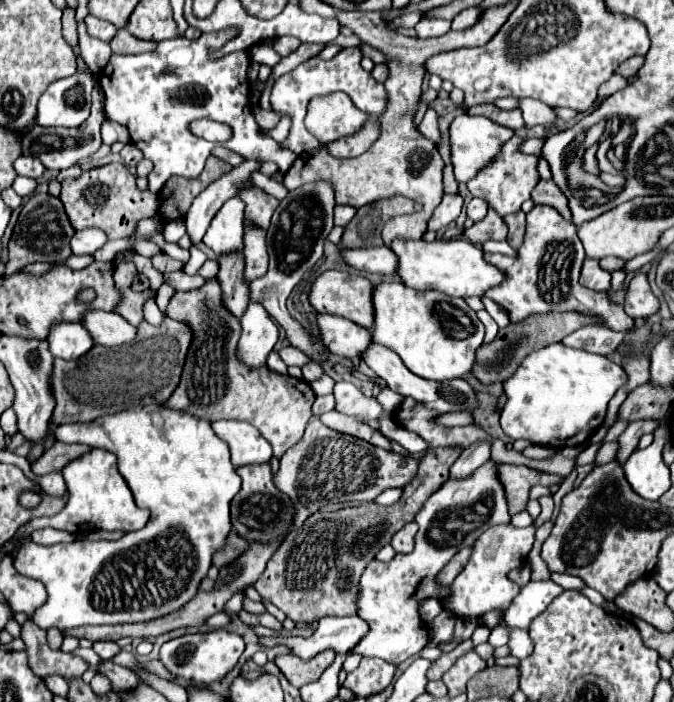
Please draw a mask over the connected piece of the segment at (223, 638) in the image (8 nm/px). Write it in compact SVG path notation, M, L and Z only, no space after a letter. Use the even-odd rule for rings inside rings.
M214 630L204 634L186 634L186 636L168 640L160 648L160 660L180 680L216 682L236 666L242 652L244 652L244 640L238 634L228 630Z

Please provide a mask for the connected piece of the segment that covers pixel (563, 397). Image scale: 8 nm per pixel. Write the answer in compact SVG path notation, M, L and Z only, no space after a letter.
M560 342L528 354L510 380L504 382L508 396L500 414L502 430L512 440L564 448L578 446L602 426L608 400L626 382L624 370L610 358L594 358L586 350L574 350Z

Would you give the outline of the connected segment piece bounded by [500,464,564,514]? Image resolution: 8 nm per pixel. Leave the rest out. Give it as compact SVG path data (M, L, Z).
M500 464L500 480L508 492L510 514L516 514L516 512L526 508L528 492L532 486L536 486L536 484L552 486L552 484L564 482L562 476L538 472L538 470L532 470L528 466L514 466L514 464Z

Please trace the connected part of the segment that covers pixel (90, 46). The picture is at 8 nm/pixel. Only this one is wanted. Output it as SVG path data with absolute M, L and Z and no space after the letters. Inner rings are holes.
M84 20L78 22L78 44L80 44L80 50L82 50L82 58L86 62L86 66L92 70L92 72L100 72L108 58L110 58L110 46L102 40L96 40L92 38L88 32L86 32L86 26L84 26Z

